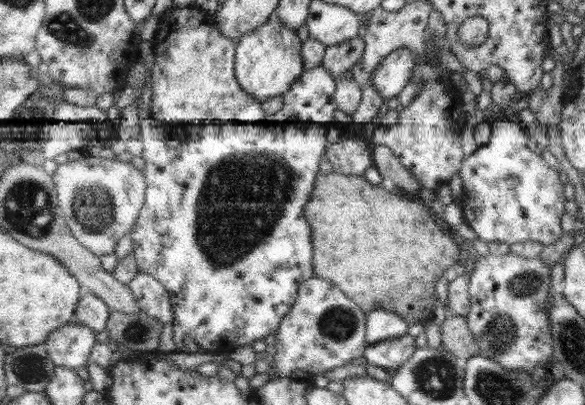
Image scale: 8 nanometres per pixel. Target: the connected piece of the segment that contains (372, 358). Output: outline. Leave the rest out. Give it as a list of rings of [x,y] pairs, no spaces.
[[[407,333],[399,338],[369,344],[364,357],[375,367],[399,370],[418,349],[416,339]]]

